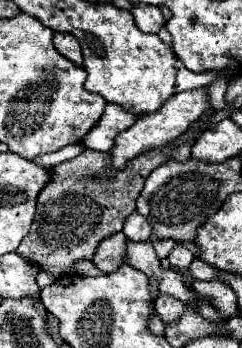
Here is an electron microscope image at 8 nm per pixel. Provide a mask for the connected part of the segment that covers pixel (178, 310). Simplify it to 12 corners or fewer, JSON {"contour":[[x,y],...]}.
{"contour":[[158,296],[154,310],[164,324],[180,320],[186,308],[180,300]]}

